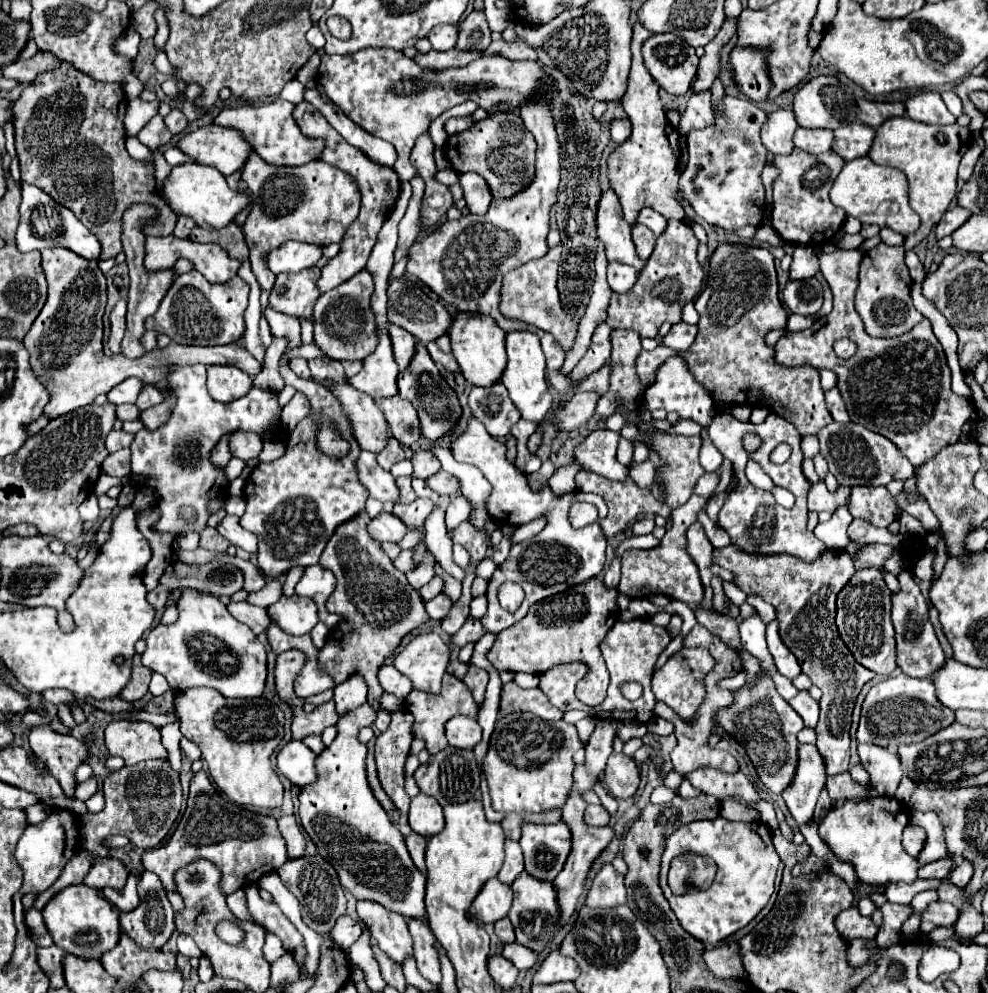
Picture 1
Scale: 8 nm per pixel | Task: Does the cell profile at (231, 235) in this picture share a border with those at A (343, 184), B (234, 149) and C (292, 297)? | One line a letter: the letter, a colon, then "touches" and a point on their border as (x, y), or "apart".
A: touches (246, 242)
B: apart
C: apart

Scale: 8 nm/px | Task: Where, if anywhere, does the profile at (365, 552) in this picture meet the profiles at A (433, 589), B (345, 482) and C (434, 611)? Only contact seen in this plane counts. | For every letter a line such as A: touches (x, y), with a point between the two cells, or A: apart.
A: touches (420, 597)
B: touches (334, 532)
C: touches (426, 612)

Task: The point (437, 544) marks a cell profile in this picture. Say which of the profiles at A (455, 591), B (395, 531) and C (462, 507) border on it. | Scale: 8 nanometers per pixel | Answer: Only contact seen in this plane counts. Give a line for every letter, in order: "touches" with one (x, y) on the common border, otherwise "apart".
A: touches (447, 572)
B: apart
C: touches (445, 523)

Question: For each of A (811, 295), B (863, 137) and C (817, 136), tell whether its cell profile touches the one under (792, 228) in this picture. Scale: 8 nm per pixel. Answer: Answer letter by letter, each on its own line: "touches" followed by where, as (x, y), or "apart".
A: apart
B: touches (838, 154)
C: touches (812, 152)

